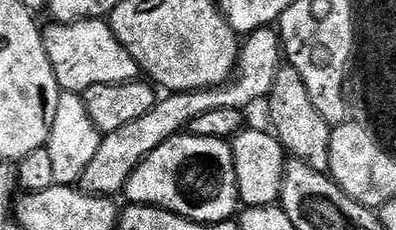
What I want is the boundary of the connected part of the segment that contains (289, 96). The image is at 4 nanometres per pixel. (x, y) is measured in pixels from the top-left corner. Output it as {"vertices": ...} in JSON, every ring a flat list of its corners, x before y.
{"vertices":[[281,68,274,87,268,96,270,117,274,120,273,132,291,158,311,165,316,171,326,173,330,168,330,135,332,125,312,105,309,92,294,68]]}

